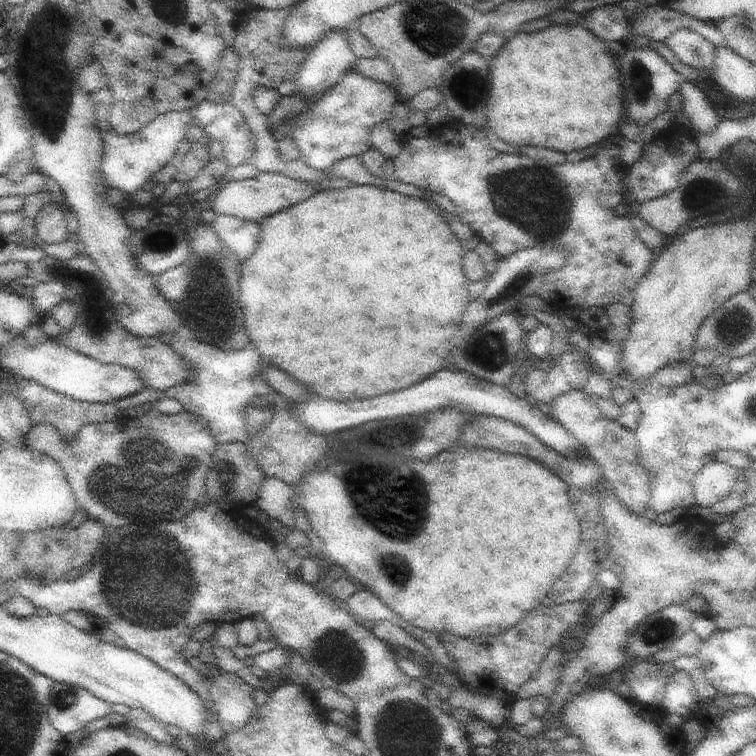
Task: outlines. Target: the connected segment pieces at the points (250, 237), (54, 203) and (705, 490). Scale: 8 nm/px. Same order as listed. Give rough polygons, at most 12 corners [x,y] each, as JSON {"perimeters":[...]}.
{"perimeters":[[[218,215],[218,236],[241,261],[258,246],[262,221]],[[50,199],[35,218],[40,241],[72,237],[63,205]],[[710,461],[693,483],[695,504],[728,498],[742,471]]]}

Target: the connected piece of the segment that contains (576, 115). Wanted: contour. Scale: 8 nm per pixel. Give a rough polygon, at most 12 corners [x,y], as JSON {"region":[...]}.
{"region":[[582,25],[490,61],[498,138],[568,154],[619,134],[620,69]]}

